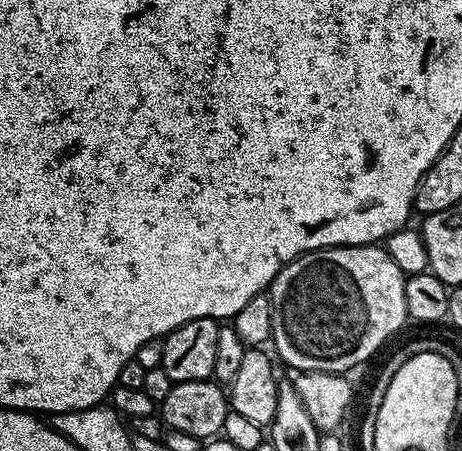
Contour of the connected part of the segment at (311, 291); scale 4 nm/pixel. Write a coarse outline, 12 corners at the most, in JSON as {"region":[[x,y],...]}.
{"region":[[381,245],[322,247],[267,288],[271,347],[349,373],[404,323]]}

